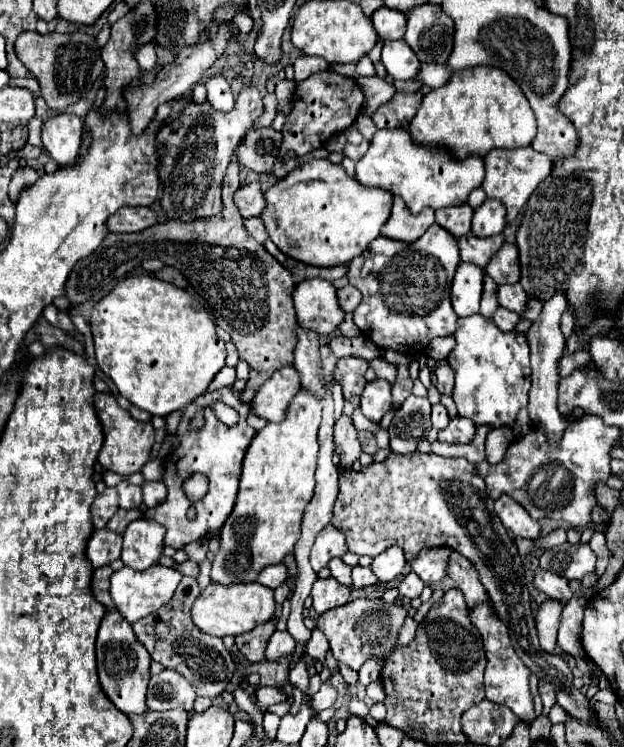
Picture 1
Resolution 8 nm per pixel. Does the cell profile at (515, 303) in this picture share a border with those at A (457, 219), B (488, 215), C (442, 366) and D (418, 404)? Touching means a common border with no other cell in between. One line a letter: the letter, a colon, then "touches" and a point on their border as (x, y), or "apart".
A: apart
B: apart
C: apart
D: apart

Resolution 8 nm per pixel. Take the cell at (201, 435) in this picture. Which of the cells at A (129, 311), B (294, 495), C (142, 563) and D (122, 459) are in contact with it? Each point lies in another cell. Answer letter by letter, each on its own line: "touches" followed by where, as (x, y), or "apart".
A: touches (194, 400)
B: touches (239, 481)
C: touches (160, 524)
D: apart

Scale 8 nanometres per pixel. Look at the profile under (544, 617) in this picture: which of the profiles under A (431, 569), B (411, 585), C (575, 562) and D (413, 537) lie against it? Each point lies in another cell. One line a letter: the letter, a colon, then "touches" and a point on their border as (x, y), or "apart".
A: apart
B: apart
C: apart
D: touches (539, 640)

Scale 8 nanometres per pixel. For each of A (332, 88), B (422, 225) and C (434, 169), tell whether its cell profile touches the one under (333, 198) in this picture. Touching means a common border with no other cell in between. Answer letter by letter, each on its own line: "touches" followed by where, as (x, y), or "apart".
A: touches (288, 173)
B: touches (389, 215)
C: touches (374, 186)

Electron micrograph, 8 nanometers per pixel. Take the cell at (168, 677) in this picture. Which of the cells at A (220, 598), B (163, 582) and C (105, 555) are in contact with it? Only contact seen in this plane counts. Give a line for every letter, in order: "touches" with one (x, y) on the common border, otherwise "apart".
A: apart
B: apart
C: apart

